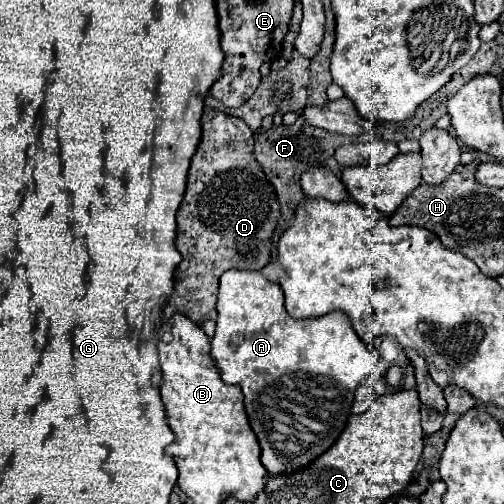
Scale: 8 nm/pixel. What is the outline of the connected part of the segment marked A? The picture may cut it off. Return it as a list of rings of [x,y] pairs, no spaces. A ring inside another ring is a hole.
[[[227,270],[219,280],[217,330],[211,340],[211,358],[225,384],[239,384],[245,394],[249,424],[261,444],[261,462],[271,476],[305,468],[323,454],[343,432],[351,414],[357,384],[367,386],[377,356],[355,336],[345,312],[331,312],[321,318],[295,320],[285,310],[279,284],[269,282],[261,272]]]

